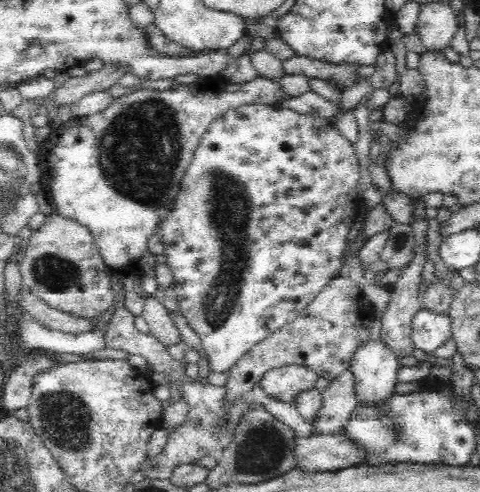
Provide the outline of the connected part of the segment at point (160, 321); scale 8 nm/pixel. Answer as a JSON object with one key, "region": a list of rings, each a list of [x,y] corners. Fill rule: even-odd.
{"region":[[[153,294],[147,296],[142,316],[149,325],[150,335],[161,345],[165,347],[182,345],[181,334],[172,320],[169,310],[166,310]]]}

